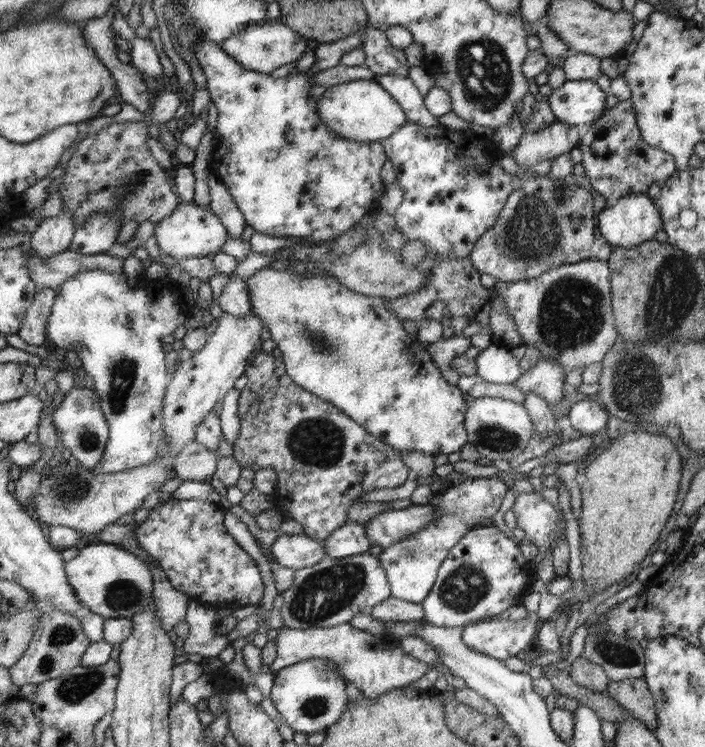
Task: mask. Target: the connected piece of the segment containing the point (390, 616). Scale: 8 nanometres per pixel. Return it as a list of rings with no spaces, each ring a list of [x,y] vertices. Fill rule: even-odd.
[[[390,597],[380,604],[373,606],[369,611],[372,618],[387,625],[396,622],[422,622],[425,620],[424,609],[421,604]]]

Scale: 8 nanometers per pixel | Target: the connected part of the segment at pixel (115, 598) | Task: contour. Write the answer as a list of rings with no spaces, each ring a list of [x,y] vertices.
[[[87,542],[78,555],[66,562],[66,571],[81,605],[105,619],[130,618],[154,599],[150,569],[140,557],[119,545]]]

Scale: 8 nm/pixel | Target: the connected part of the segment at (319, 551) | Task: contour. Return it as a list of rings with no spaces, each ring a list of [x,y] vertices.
[[[280,534],[269,548],[269,552],[278,564],[294,570],[314,566],[327,556],[323,540],[316,540],[306,534]]]

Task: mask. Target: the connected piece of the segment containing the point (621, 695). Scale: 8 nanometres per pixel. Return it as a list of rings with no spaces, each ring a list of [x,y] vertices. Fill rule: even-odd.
[[[643,677],[626,678],[620,682],[611,681],[607,693],[634,718],[643,720],[652,730],[655,728],[658,719],[655,713],[656,702]]]

